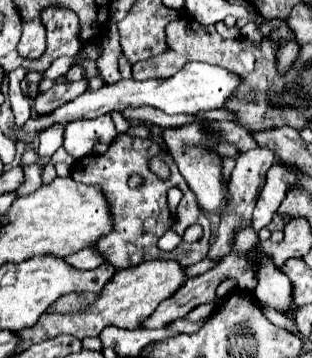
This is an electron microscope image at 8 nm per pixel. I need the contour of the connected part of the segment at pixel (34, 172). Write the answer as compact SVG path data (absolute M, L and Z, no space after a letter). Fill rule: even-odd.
M40 158L34 164L24 166L24 174L26 174L26 182L16 190L18 196L26 196L30 192L34 192L40 184L42 184L42 168L50 162L50 158Z

